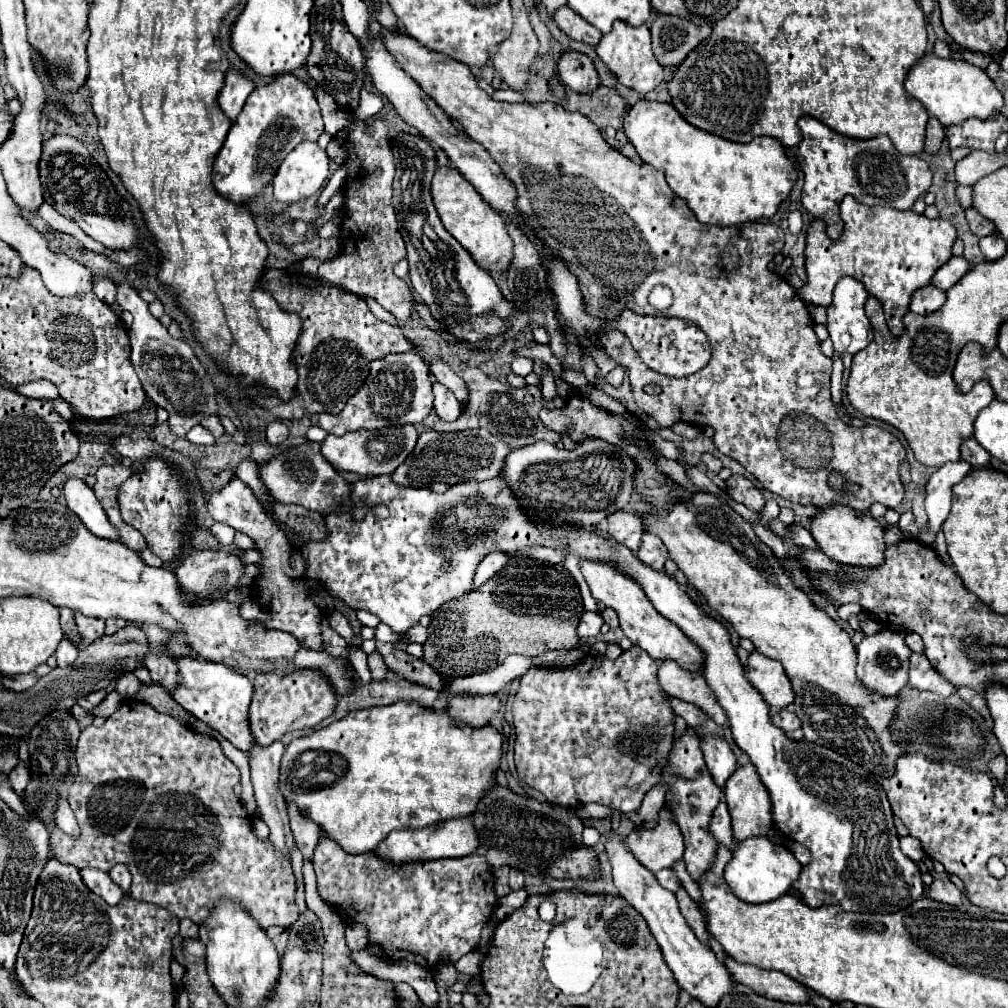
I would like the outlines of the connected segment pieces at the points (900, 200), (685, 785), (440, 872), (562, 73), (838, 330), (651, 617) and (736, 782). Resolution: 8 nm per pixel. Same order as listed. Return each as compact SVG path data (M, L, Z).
M802 115L798 119L802 131L802 143L798 145L796 159L804 171L802 205L816 219L824 221L828 227L828 237L838 241L844 223L838 213L838 205L846 195L866 205L888 205L896 209L910 209L920 193L928 191L932 185L932 171L922 157L908 157L896 151L888 137L874 139L852 139L836 133L828 125Z
M688 727L680 737L674 739L672 751L668 757L668 765L666 765L668 775L662 775L662 783L668 785L664 809L672 813L674 821L678 823L680 831L684 833L684 843L686 843L684 861L686 861L686 869L694 881L698 881L700 875L712 865L716 849L718 849L716 841L712 841L712 835L708 833L708 821L712 817L712 811L720 803L720 793L722 793L706 769L700 745L702 745L702 739L698 737L698 733L692 727Z
M320 837L320 847L314 851L312 859L318 891L326 903L338 909L346 921L364 923L370 931L370 943L384 949L384 955L392 961L414 961L422 967L432 967L444 959L452 963L462 955L470 953L480 943L480 931L490 921L492 907L496 905L494 895L494 875L488 873L484 865L484 855L472 853L460 859L436 859L424 863L410 863L394 867L374 853L364 853L364 857L352 857L340 849L332 839Z
M564 51L558 61L558 77L574 91L588 93L600 87L600 75L592 59L578 51Z
M842 277L836 283L834 301L826 309L826 315L828 315L826 327L828 327L830 339L834 343L834 349L838 353L852 353L854 355L872 341L872 325L870 325L870 321L868 321L868 317L864 313L866 299L868 299L868 291L864 289L864 285L860 285L860 281L852 279L852 277Z
M586 559L580 563L582 575L592 591L592 597L600 603L604 603L606 607L612 607L618 613L620 619L620 629L624 631L624 635L638 647L642 647L646 653L652 655L652 659L660 661L660 659L674 659L678 665L682 665L688 671L698 671L702 669L702 653L700 649L666 617L662 617L654 605L650 603L650 599L646 597L644 589L640 587L640 583L636 579L632 579L630 575L626 575L624 571L620 571L614 563L610 561L594 561L594 559Z
M752 763L740 765L736 769L736 773L728 779L726 783L726 803L728 803L728 811L732 817L732 831L736 841L744 841L746 837L756 837L756 835L766 835L772 829L772 803L770 803L770 795L768 789L764 787L760 775L756 773L756 767Z

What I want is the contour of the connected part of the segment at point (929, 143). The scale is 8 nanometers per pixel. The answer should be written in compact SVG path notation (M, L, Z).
M930 117L928 127L926 127L926 153L938 153L940 145L944 141L944 127L940 125L940 121L936 121L936 117Z

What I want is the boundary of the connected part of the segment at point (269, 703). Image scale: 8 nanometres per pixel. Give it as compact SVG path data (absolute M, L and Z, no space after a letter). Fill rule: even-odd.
M258 673L254 679L254 697L250 703L250 729L256 745L270 745L288 731L308 729L332 715L338 697L332 697L328 681L316 673L294 673L292 677L276 677L276 673Z

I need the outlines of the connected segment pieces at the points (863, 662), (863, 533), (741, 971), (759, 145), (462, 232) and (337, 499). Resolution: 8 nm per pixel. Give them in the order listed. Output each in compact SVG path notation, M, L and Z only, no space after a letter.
M884 627L876 635L866 635L860 641L860 645L856 647L856 655L858 655L856 675L870 693L878 693L882 697L892 697L908 683L908 657L912 651L904 643L904 633L906 631Z
M828 505L818 507L816 515L810 519L810 533L816 545L832 559L844 565L864 565L876 567L884 557L884 529L880 521L870 517L868 513L860 513L850 505Z
M726 959L728 971L736 981L756 989L756 993L764 993L764 997L772 997L786 1003L808 1003L812 997L810 989L792 977L786 977L780 971L762 971L754 965L742 965L732 959Z
M640 99L630 113L624 117L624 133L628 135L630 143L638 151L640 159L658 171L666 175L668 185L672 191L688 201L688 207L694 211L694 215L708 225L738 225L746 221L756 221L762 217L772 217L778 209L778 205L786 199L790 193L794 181L796 181L796 169L792 161L786 157L784 147L780 141L770 137L756 137L750 143L732 143L728 139L716 137L712 133L704 133L696 127L692 127L674 105L660 103L660 101L648 101Z
M438 167L432 179L432 197L446 231L472 255L478 267L486 271L508 271L514 257L514 243L506 231L506 223L478 195L478 191L460 175L456 167Z
M306 441L298 447L290 447L288 451L270 457L266 463L260 463L260 479L276 503L302 505L322 515L332 513L332 509L344 505L344 497L348 497L350 489L340 473L322 457L320 443L316 441Z

